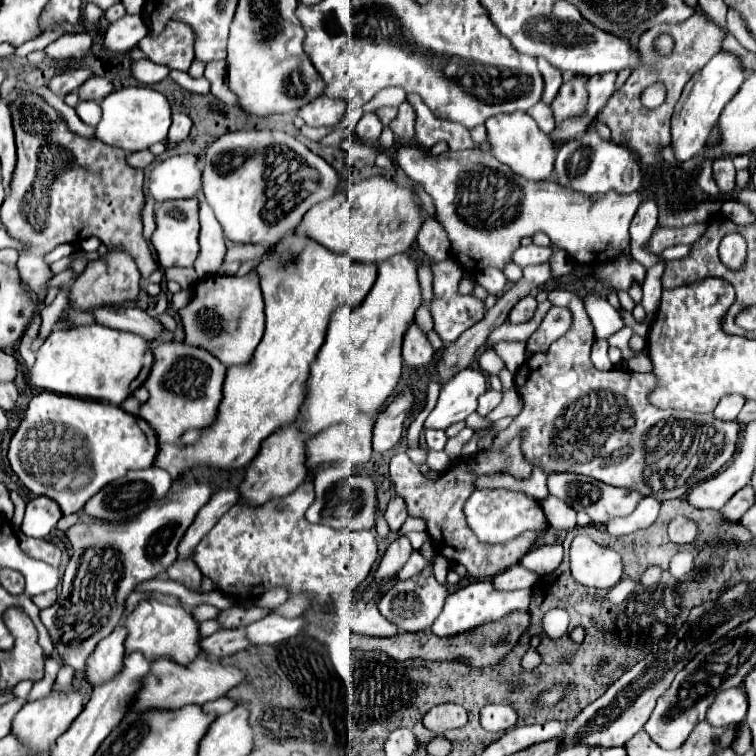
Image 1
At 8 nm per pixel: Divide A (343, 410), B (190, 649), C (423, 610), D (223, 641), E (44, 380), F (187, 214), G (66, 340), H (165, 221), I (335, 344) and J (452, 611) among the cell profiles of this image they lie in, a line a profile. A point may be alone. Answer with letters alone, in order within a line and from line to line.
A I
B
C
D
E G
F H
J

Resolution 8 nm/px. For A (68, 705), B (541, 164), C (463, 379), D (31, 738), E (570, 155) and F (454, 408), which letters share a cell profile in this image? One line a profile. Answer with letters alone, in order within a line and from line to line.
A D
B
C F
E

